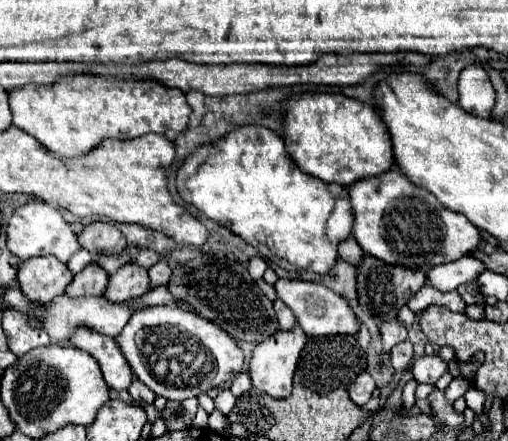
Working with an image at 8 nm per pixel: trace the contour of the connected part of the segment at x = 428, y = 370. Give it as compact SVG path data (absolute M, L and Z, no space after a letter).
M424 355L424 357L414 361L412 375L418 383L432 383L434 385L446 369L448 369L448 365L438 355L432 355L432 357Z

